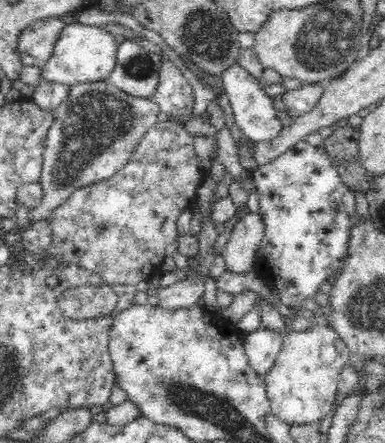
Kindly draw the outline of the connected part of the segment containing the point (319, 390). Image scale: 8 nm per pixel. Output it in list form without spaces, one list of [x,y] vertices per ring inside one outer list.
[[[315,324],[305,331],[292,330],[282,336],[282,346],[273,369],[266,378],[272,414],[290,426],[319,423],[337,403],[338,383],[348,364],[349,346],[339,332]]]

